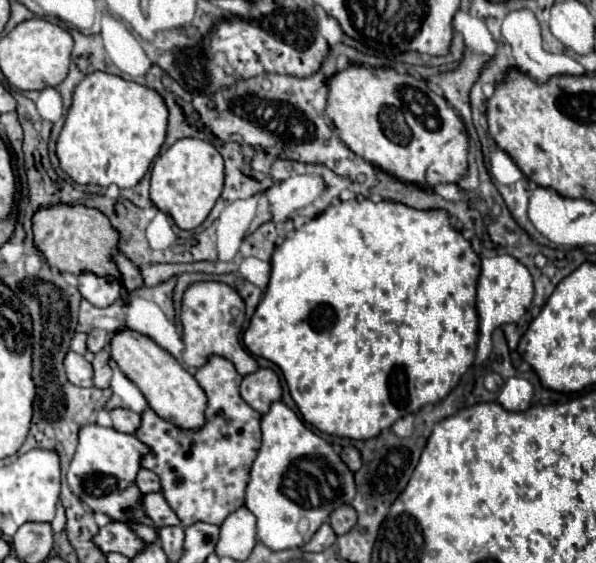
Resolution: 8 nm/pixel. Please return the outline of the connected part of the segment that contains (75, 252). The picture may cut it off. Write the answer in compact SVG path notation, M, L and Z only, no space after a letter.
M66 203L38 209L32 215L32 233L34 233L34 247L44 255L46 263L52 269L74 275L82 271L92 271L96 275L120 277L110 257L110 251L116 249L118 233L112 229L108 217L98 209Z

